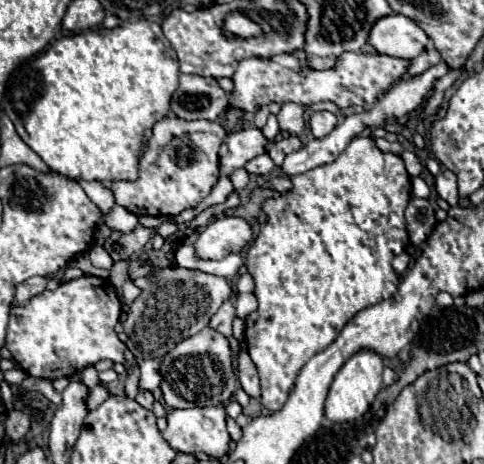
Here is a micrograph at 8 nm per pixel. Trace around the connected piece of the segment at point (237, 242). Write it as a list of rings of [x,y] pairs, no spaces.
[[[221,217],[211,221],[195,239],[197,259],[223,259],[229,253],[239,253],[253,233],[249,223],[241,217]]]

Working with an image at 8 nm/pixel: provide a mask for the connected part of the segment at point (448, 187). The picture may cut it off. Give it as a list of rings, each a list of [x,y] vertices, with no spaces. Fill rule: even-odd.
[[[443,169],[437,177],[435,177],[435,189],[439,193],[441,199],[445,199],[449,205],[457,205],[459,203],[459,191],[457,191],[457,177],[453,171]]]

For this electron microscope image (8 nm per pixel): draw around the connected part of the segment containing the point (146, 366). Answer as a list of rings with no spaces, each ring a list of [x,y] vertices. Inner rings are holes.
[[[155,359],[149,361],[141,361],[141,379],[139,379],[139,389],[145,391],[153,391],[157,389],[161,383],[161,375],[159,375],[159,363]]]

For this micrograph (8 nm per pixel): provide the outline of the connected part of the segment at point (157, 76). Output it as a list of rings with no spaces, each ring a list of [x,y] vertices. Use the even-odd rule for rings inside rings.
[[[139,19],[115,29],[87,29],[55,41],[37,59],[17,67],[9,77],[1,109],[13,121],[21,139],[49,165],[51,171],[85,181],[133,181],[137,163],[151,135],[151,127],[169,113],[169,99],[177,89],[179,63],[157,23]]]

